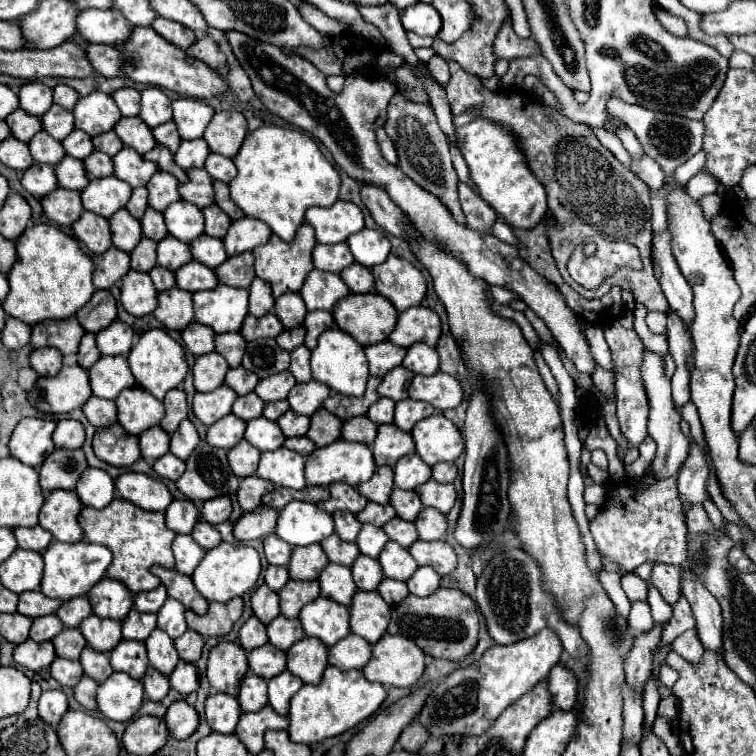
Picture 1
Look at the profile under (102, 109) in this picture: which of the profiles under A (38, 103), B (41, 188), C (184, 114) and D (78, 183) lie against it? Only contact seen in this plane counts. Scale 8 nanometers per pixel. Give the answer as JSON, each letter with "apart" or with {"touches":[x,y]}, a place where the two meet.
{"A":"apart","B":"apart","C":"apart","D":"apart"}

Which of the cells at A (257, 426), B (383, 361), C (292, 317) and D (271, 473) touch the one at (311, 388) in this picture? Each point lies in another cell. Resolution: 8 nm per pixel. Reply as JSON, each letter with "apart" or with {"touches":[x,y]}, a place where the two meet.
{"A":"apart","B":"apart","C":"apart","D":"apart"}

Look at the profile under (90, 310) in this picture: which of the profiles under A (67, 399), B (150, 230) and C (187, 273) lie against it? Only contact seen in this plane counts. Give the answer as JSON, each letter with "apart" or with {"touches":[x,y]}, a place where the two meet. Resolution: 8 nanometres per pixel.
{"A":"apart","B":"apart","C":"apart"}

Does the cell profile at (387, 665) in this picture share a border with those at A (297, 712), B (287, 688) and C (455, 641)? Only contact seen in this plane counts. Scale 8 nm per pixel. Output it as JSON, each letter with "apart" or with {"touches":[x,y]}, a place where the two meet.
{"A":{"touches":[371,680]},"B":"apart","C":{"touches":[410,640]}}

